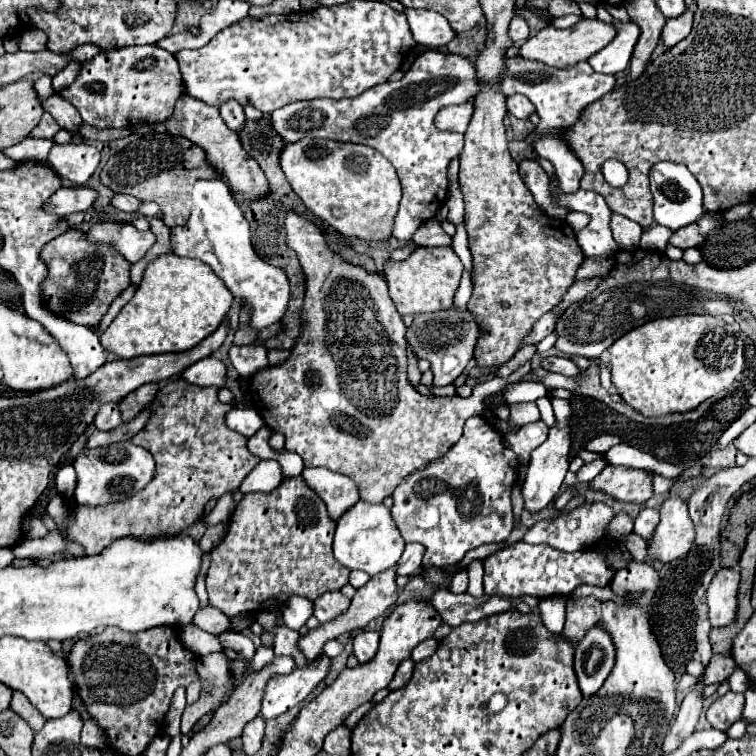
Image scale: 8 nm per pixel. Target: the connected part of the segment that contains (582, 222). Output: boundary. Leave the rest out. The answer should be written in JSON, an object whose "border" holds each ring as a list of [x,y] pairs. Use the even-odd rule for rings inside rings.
{"border":[[[568,212],[566,222],[574,228],[574,232],[578,232],[578,230],[582,230],[590,222],[590,216],[588,214],[580,214],[580,212]]]}

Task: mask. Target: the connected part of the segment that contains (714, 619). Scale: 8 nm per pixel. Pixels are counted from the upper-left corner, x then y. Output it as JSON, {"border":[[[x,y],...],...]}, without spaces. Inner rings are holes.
{"border":[[[722,568],[710,582],[708,588],[708,620],[712,626],[728,626],[736,620],[738,612],[738,584],[740,584],[740,574],[734,568]]]}

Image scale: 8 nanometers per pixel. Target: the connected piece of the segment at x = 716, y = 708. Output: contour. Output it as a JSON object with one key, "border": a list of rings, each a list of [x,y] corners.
{"border":[[[726,692],[724,696],[718,696],[710,708],[706,710],[708,722],[716,728],[726,732],[736,720],[740,720],[744,710],[744,696],[736,692]]]}

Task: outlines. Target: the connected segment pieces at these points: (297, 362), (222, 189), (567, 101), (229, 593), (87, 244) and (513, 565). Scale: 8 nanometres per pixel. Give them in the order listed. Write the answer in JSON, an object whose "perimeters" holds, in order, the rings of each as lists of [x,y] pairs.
{"perimeters":[[[[294,212],[286,214],[286,240],[288,246],[296,250],[306,274],[302,318],[308,324],[286,362],[252,374],[248,386],[252,404],[266,426],[286,436],[286,448],[300,454],[306,466],[324,466],[352,478],[358,486],[360,500],[380,504],[386,496],[392,496],[396,486],[408,474],[436,458],[442,458],[460,440],[464,422],[484,410],[486,396],[508,382],[522,380],[530,372],[531,363],[520,367],[510,378],[492,378],[476,384],[474,394],[468,398],[458,394],[452,398],[422,396],[406,378],[406,326],[388,296],[386,280],[380,274],[370,274],[364,268],[352,266],[332,254],[332,250],[324,244],[324,236],[318,226]]],[[[198,180],[192,190],[192,216],[186,226],[170,232],[174,254],[198,258],[206,262],[224,280],[228,290],[240,300],[240,308],[248,308],[250,328],[262,330],[278,322],[290,300],[290,282],[282,268],[264,262],[252,248],[250,226],[222,180]]],[[[522,56],[506,58],[504,70],[508,74],[504,74],[500,78],[502,82],[498,82],[500,92],[504,96],[524,94],[536,106],[536,112],[540,116],[540,124],[538,124],[538,130],[536,130],[538,140],[534,142],[536,154],[540,154],[540,156],[544,156],[552,162],[556,176],[560,180],[562,192],[574,192],[576,188],[580,188],[580,178],[584,174],[584,166],[578,160],[578,156],[574,154],[574,150],[566,144],[564,132],[580,120],[582,110],[588,104],[600,100],[604,94],[614,90],[616,78],[610,76],[610,74],[594,72],[588,62],[578,62],[578,64],[566,66],[566,68],[552,68],[552,66],[540,64],[538,60],[526,60]]],[[[300,476],[284,478],[272,492],[246,494],[230,516],[224,540],[210,552],[206,590],[210,606],[234,618],[242,612],[280,608],[290,596],[316,600],[326,592],[340,590],[350,570],[332,554],[336,522],[328,516],[326,504]]],[[[76,228],[50,240],[42,250],[42,260],[50,270],[48,280],[44,282],[48,308],[60,316],[68,316],[68,320],[74,320],[76,324],[96,326],[110,302],[130,286],[130,262],[108,244],[90,242],[88,236]]],[[[520,540],[486,558],[484,592],[488,596],[502,596],[502,598],[518,598],[524,594],[546,598],[546,596],[556,596],[556,594],[568,596],[580,584],[606,586],[610,584],[614,572],[606,566],[604,556],[600,556],[600,552],[596,554],[594,550],[596,546],[578,550],[572,554],[564,554],[560,550],[550,548],[548,544],[528,544]]]]}

